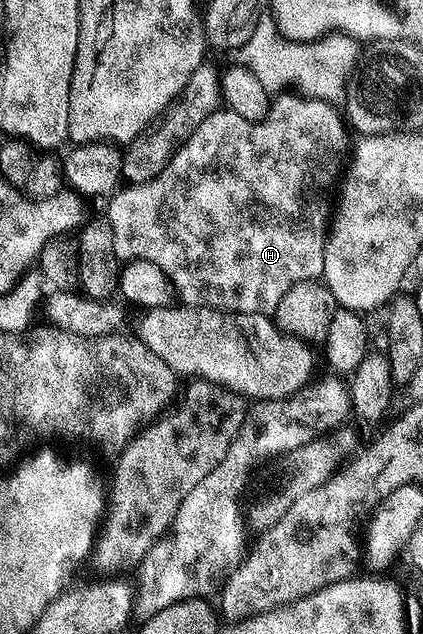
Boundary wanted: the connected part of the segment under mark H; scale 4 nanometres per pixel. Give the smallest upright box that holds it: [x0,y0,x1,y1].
[105,93,349,316]

